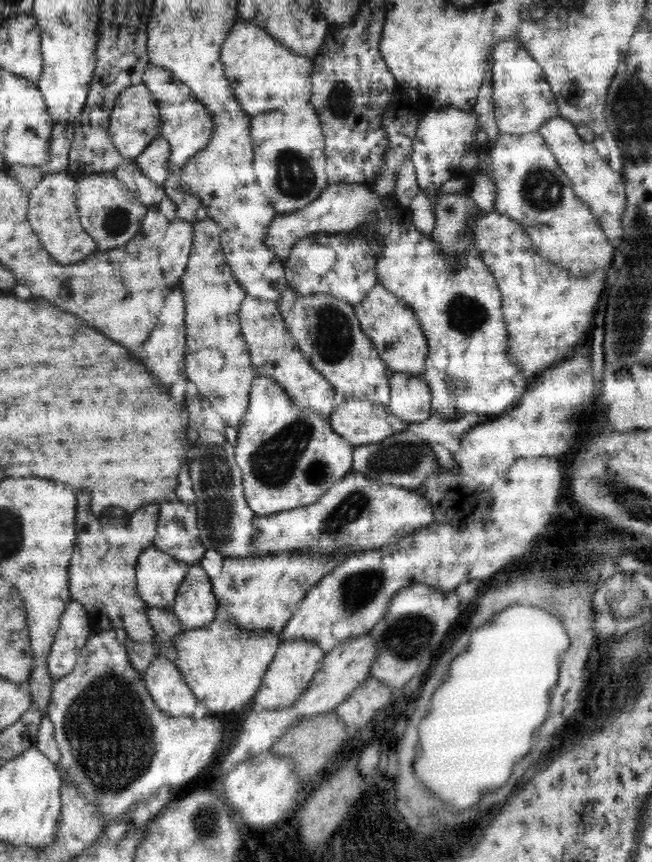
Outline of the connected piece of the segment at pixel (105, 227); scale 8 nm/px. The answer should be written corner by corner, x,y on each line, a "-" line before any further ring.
106,172
90,174
77,180
77,207
81,225
93,238
99,251
122,247
136,238
147,213
147,206
136,198
126,184

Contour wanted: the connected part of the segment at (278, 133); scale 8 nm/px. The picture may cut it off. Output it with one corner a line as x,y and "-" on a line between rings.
312,103
308,104
306,110
294,114
284,114
280,110
258,114
251,120
250,134
258,184
277,213
304,208
328,186
325,136

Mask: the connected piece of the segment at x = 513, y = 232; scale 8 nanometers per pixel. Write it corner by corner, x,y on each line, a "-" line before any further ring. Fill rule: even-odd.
496,210
484,213
476,222
475,242
503,297
502,315
508,325
508,355
528,380
534,380
536,374
552,368
556,362
568,356
568,352
572,352
572,348
576,346
574,342
582,342
588,336
588,332
592,330
592,320
602,288
605,286
606,275
598,272
574,275
554,265
550,260
545,260
532,245
524,227

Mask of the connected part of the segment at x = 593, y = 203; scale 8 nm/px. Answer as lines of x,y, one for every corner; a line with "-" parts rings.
556,116
546,120
538,130
552,149
560,168
570,179
574,192
592,211
606,237
608,236
610,240
616,236
620,237
620,234
623,234
621,216
624,214
627,199
623,174
610,169
608,160
598,155
593,143
584,141
576,133
576,125
572,121

